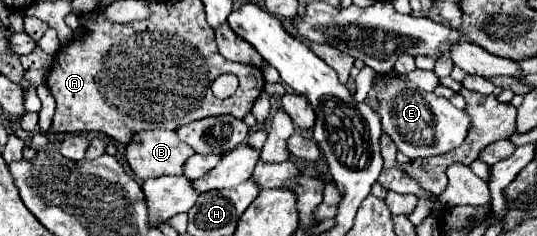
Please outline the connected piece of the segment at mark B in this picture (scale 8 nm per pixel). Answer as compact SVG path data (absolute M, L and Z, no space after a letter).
M171 130L137 132L125 150L127 162L133 168L137 180L181 174L185 160L193 154L195 150L181 142L177 132Z

